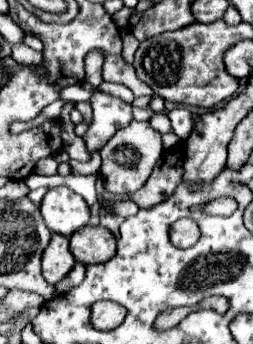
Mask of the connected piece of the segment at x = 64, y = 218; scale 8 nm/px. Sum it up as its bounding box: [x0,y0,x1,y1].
[40,186,90,236]

